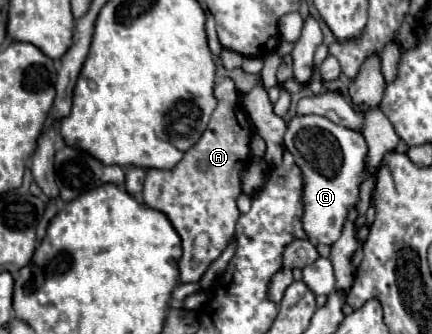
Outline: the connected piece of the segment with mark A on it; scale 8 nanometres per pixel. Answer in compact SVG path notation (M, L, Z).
M217 79L217 107L201 139L185 151L183 159L169 171L149 169L143 183L143 205L167 215L181 237L183 257L179 259L179 281L199 281L207 267L227 247L239 219L237 197L241 193L241 171L249 163L249 119L237 99L231 79Z

